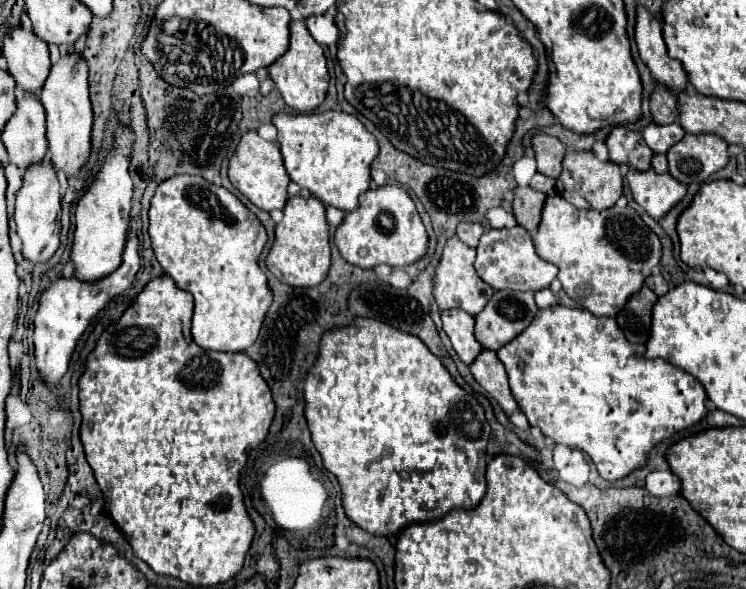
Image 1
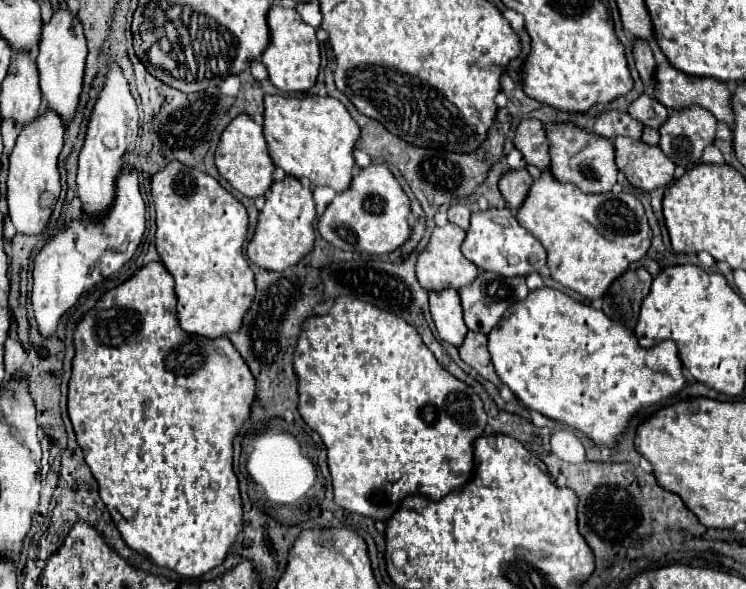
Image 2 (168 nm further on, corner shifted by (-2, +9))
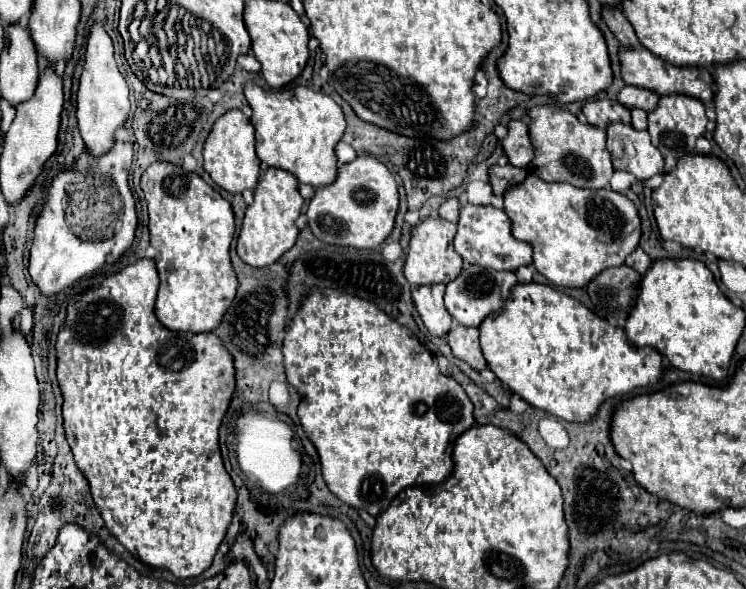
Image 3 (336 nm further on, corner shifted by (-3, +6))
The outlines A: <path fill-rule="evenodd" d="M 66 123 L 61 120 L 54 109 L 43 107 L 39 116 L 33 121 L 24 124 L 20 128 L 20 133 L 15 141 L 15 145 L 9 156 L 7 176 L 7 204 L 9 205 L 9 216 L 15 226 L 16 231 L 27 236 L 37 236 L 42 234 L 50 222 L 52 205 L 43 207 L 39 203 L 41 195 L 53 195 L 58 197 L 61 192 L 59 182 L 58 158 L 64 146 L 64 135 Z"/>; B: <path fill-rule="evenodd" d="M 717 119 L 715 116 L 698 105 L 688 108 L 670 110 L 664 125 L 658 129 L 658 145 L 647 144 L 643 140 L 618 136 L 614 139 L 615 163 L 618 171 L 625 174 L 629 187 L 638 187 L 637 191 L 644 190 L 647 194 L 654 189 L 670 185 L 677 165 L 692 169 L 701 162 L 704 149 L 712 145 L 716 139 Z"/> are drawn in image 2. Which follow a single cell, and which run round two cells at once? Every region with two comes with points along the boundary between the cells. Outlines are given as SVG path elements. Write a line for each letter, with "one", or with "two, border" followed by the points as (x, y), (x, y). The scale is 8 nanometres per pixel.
A: one
B: two, border (658, 145), (662, 152), (676, 165)

